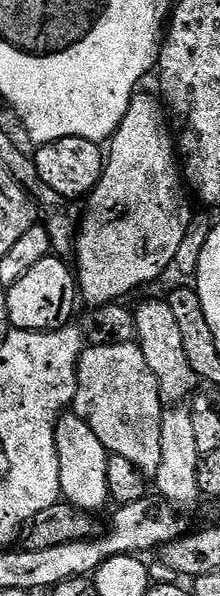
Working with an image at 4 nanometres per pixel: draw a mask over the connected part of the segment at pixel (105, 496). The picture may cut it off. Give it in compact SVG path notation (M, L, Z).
M74 414L60 416L55 427L57 438L57 462L61 466L61 496L68 504L92 514L99 514L111 500L109 488L109 453L107 448L89 430L81 417Z

